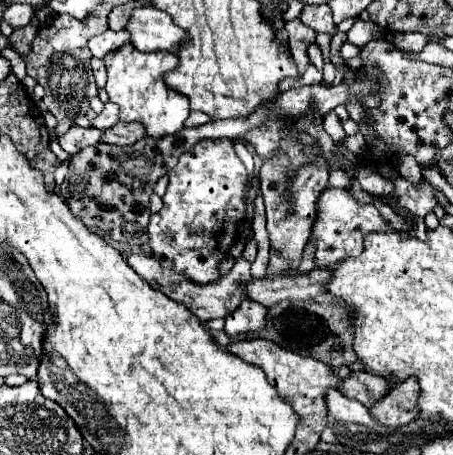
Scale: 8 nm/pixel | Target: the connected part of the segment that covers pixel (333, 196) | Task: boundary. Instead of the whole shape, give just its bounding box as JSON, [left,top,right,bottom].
[310,186,390,268]

